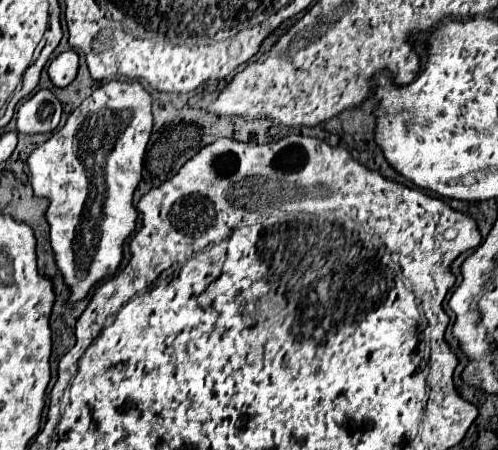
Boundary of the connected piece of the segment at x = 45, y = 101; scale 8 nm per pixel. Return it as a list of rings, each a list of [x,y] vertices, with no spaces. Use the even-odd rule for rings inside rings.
[[[48,89],[36,91],[18,109],[18,131],[26,135],[52,133],[60,123],[62,105]]]

